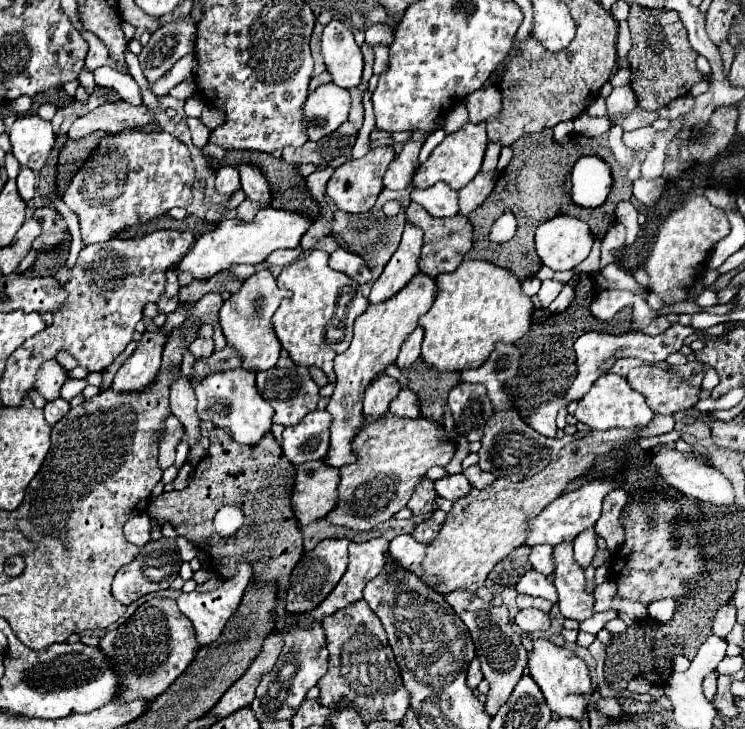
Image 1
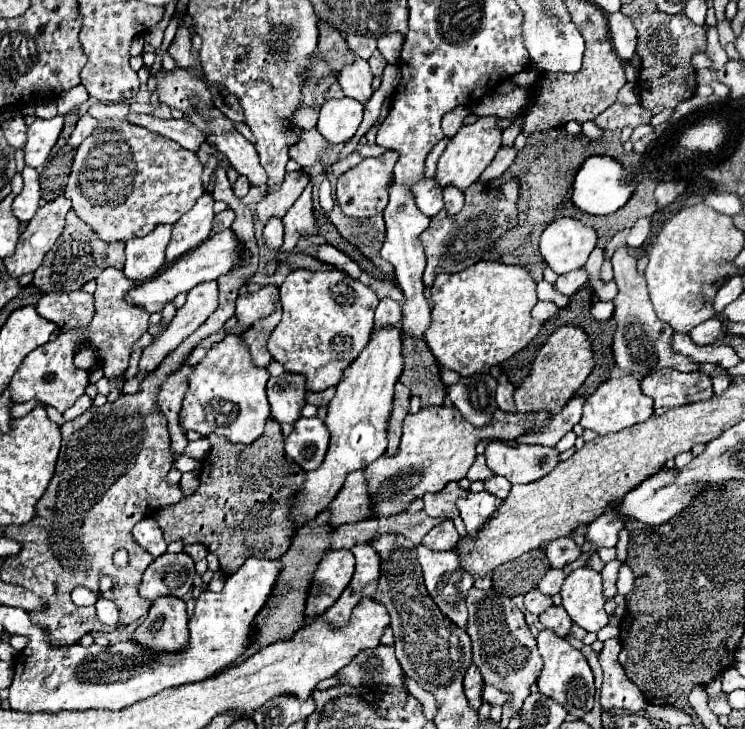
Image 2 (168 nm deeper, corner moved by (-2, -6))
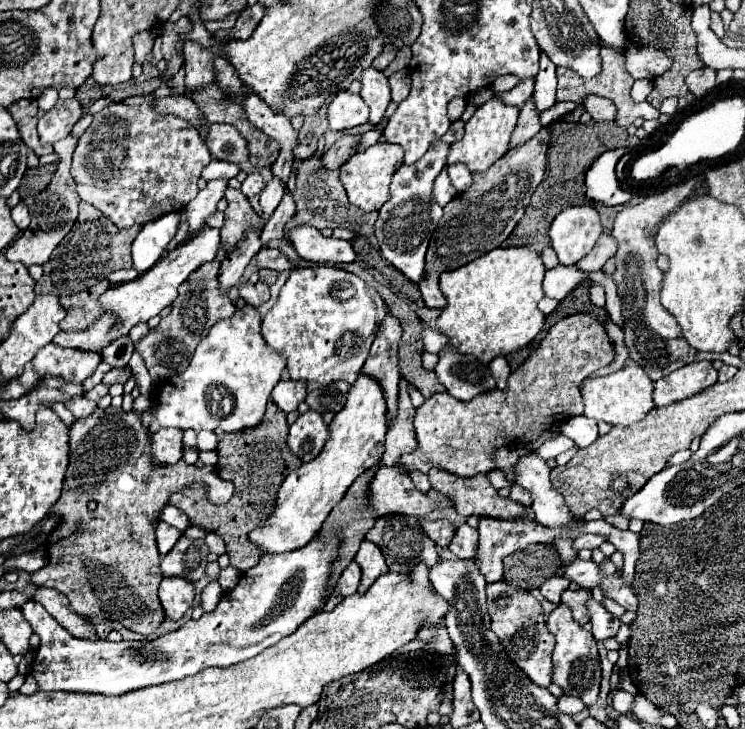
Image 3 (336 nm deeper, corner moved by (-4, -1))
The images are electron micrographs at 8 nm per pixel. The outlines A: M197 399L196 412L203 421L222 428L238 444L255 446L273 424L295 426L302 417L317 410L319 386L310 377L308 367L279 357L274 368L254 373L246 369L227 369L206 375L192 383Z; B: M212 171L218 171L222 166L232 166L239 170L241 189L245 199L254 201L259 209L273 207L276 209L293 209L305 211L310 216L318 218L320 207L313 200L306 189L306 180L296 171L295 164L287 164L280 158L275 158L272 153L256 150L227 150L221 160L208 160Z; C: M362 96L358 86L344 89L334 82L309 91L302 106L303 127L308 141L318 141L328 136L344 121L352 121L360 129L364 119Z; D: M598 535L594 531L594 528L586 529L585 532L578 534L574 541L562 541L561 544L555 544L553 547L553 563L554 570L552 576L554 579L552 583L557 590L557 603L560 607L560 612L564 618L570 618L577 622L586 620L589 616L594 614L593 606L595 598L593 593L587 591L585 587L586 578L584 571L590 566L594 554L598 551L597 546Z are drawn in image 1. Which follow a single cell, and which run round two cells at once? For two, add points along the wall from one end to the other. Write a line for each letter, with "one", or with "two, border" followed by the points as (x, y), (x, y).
A: two, border (257, 373), (254, 380), (255, 387), (273, 409), (273, 423)
B: two, border (237, 168), (247, 163), (253, 165), (263, 175), (270, 192), (269, 206)
C: two, border (349, 89), (350, 105), (349, 120)
D: two, border (573, 541), (573, 558), (577, 565), (584, 570)

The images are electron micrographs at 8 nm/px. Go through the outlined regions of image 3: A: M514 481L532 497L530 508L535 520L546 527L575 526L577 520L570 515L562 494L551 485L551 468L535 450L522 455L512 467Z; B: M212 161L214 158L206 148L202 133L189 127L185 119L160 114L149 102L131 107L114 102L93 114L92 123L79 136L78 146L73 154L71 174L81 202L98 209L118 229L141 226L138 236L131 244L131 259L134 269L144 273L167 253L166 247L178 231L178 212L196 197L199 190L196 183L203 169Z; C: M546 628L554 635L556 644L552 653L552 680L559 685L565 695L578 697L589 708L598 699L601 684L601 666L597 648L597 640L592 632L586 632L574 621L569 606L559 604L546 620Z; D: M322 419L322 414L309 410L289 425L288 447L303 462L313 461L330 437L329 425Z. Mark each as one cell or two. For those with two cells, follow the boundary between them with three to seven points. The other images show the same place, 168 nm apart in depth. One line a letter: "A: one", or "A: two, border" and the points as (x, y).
A: one
B: two, border (177, 212), (166, 212), (141, 226)
C: one
D: one

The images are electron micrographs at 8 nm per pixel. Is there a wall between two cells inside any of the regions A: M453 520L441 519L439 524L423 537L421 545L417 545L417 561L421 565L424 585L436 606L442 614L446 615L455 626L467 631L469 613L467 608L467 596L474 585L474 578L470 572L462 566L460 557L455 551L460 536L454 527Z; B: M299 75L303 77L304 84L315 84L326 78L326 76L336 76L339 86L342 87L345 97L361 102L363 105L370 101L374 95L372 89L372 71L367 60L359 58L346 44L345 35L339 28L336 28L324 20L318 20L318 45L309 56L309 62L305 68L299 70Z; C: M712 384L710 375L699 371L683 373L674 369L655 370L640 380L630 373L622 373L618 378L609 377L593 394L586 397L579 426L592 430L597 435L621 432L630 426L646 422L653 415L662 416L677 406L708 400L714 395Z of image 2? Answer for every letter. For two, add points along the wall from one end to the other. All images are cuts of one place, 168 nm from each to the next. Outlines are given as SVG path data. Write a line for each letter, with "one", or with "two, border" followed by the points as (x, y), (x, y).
A: two, border (421, 545), (423, 544), (437, 551), (447, 549), (454, 551)
B: two, border (355, 55), (353, 61), (348, 63), (337, 76)
C: two, border (641, 379), (640, 389), (653, 401), (653, 414)

